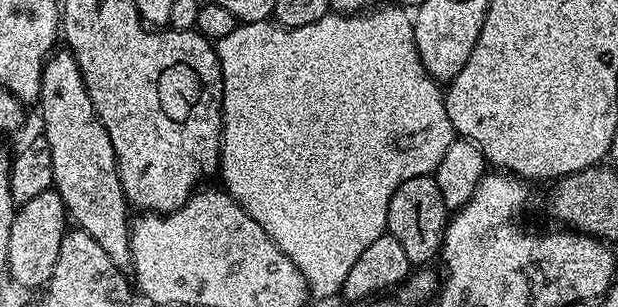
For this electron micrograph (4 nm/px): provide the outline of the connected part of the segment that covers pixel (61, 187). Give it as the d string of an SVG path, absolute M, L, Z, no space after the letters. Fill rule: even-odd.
M62 47L46 58L42 67L42 90L37 99L37 104L42 105L41 136L48 139L48 147L52 147L52 175L54 176L53 188L57 189L60 199L64 199L64 207L69 220L77 228L82 229L100 248L108 254L108 259L116 263L116 267L124 274L129 274L134 268L132 251L130 250L131 218L126 218L128 202L118 174L118 160L112 151L112 139L108 139L108 131L104 123L96 115L96 107L92 107L92 99L88 95L88 87L80 75L80 67L76 59L70 54L69 49Z

